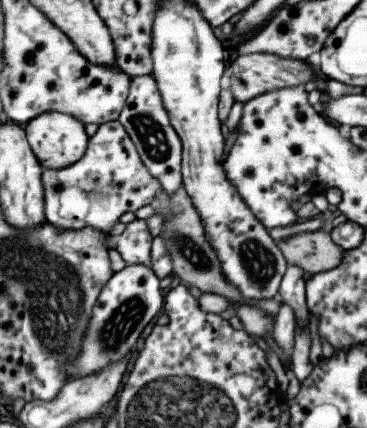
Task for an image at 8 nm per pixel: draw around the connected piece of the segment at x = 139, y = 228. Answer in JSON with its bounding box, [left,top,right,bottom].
[113,218,152,267]

